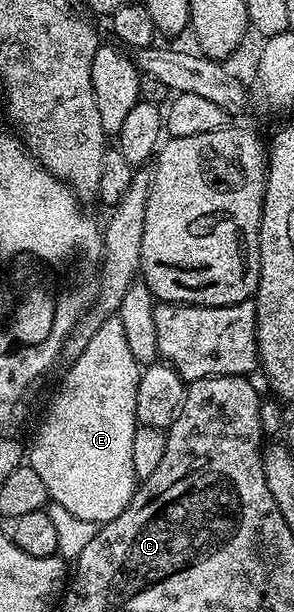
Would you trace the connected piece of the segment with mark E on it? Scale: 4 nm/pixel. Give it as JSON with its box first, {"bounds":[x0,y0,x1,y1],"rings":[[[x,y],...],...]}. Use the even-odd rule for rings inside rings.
{"bounds":[26,315,142,524],"rings":[[[117,315],[106,317],[104,323],[93,333],[91,339],[85,345],[84,351],[81,352],[75,361],[69,364],[68,368],[70,369],[63,377],[58,391],[48,403],[44,415],[44,422],[39,425],[30,449],[28,447],[26,459],[32,469],[36,471],[36,475],[43,480],[53,502],[62,505],[64,509],[68,509],[68,511],[78,517],[78,519],[97,524],[106,524],[116,518],[117,515],[120,515],[121,511],[124,511],[128,503],[133,499],[134,492],[138,486],[138,478],[135,475],[135,467],[133,466],[132,440],[138,426],[137,417],[135,415],[136,387],[139,386],[139,375],[142,369],[141,366],[136,363],[132,351],[129,350],[128,339],[125,338],[124,325]]]}

